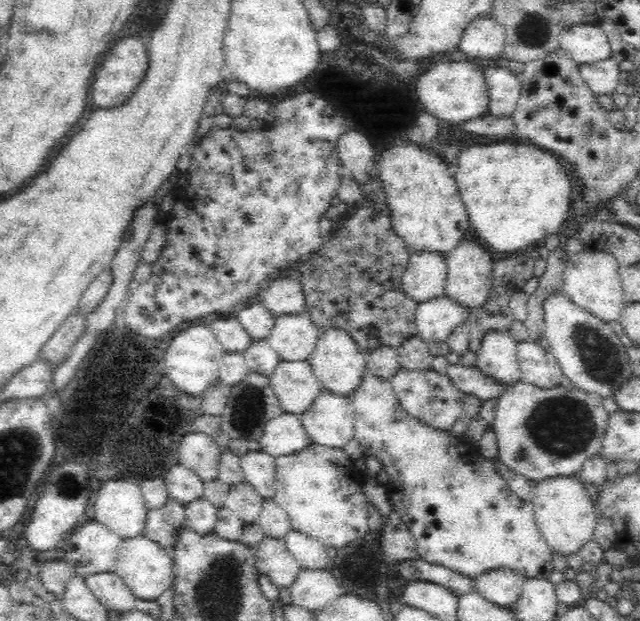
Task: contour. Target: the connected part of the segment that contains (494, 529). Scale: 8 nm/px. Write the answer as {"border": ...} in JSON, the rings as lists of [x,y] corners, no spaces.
{"border":[[[368,373],[363,378],[361,385],[348,397],[352,408],[354,409],[355,418],[355,437],[354,439],[360,442],[361,447],[368,454],[375,456],[383,465],[388,475],[387,491],[389,494],[392,507],[398,509],[403,516],[403,520],[408,523],[408,528],[413,532],[418,545],[418,555],[424,557],[427,561],[435,562],[443,565],[461,576],[467,578],[473,583],[482,573],[490,572],[501,568],[511,568],[517,574],[524,577],[525,580],[548,580],[553,573],[553,554],[547,548],[545,540],[541,537],[537,526],[533,520],[532,503],[519,497],[514,491],[511,491],[509,484],[503,478],[503,474],[499,473],[497,462],[491,457],[485,457],[480,452],[479,441],[471,440],[465,434],[456,435],[453,431],[431,427],[423,423],[418,417],[411,415],[405,408],[402,407],[400,399],[396,396],[392,386],[392,380],[381,380],[373,377]]]}

